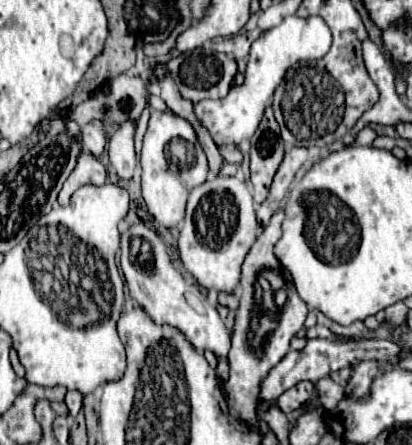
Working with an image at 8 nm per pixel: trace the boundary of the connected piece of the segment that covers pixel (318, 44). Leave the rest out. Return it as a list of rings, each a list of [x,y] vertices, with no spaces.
[[[286,16],[278,26],[274,26],[268,32],[264,32],[252,44],[250,64],[248,64],[246,74],[244,74],[246,82],[242,86],[232,86],[230,92],[224,98],[220,98],[220,100],[202,100],[202,102],[198,102],[194,106],[198,120],[210,130],[210,134],[212,134],[212,138],[214,138],[216,144],[240,144],[244,138],[250,138],[254,134],[254,130],[258,128],[260,118],[264,114],[264,106],[272,98],[272,94],[278,88],[278,84],[282,82],[282,78],[286,74],[286,68],[290,68],[298,60],[320,60],[330,50],[330,44],[332,44],[332,36],[330,36],[330,30],[328,30],[328,26],[324,24],[322,18],[318,18],[318,16],[308,16],[308,18]]]

